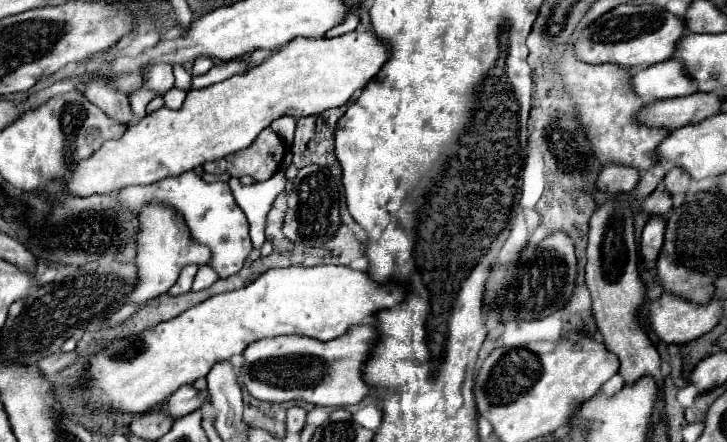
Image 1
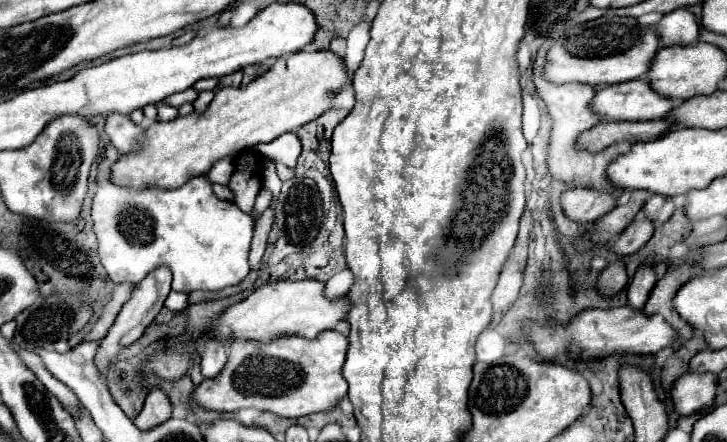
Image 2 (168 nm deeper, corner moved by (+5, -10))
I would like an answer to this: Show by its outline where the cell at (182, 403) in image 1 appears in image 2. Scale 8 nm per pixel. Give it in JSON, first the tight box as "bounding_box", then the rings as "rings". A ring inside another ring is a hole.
{"bounding_box":[195,330,349,418],"rings":[[[327,330],[319,334],[315,340],[307,340],[305,336],[277,336],[275,340],[263,344],[257,340],[229,340],[229,360],[215,380],[203,380],[195,390],[195,402],[203,408],[217,410],[217,412],[235,412],[241,408],[259,408],[265,412],[273,412],[285,418],[299,418],[313,412],[325,412],[337,406],[341,398],[347,396],[347,380],[341,374],[345,364],[349,340],[335,332]]]}

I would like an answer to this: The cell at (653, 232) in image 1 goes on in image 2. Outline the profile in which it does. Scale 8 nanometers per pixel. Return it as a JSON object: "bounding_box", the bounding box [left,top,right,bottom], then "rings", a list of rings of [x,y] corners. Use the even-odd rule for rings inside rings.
{"bounding_box":[627,266,657,310],"rings":[[[643,266],[637,270],[633,282],[629,284],[629,290],[627,290],[627,298],[629,298],[629,306],[635,308],[635,310],[643,310],[647,298],[649,298],[649,292],[651,288],[655,286],[657,282],[657,274],[651,266]]]}

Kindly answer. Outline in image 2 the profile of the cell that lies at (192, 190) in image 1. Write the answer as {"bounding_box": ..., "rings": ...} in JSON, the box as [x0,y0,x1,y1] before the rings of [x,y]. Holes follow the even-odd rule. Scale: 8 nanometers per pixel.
{"bounding_box":[93,144,255,292],"rings":[[[107,144],[103,148],[101,160],[97,164],[97,192],[93,198],[93,224],[95,224],[95,236],[99,242],[99,258],[105,266],[109,278],[119,282],[140,282],[148,273],[167,266],[173,274],[173,290],[175,292],[193,292],[193,290],[207,290],[217,292],[227,286],[239,284],[249,274],[249,250],[251,250],[251,238],[253,238],[253,226],[255,220],[251,214],[241,212],[235,208],[233,202],[219,200],[213,194],[211,182],[205,176],[195,176],[195,180],[187,180],[183,188],[141,188],[133,190],[127,186],[119,186],[111,182],[111,166],[115,160],[121,158],[121,152],[113,144]]]}

